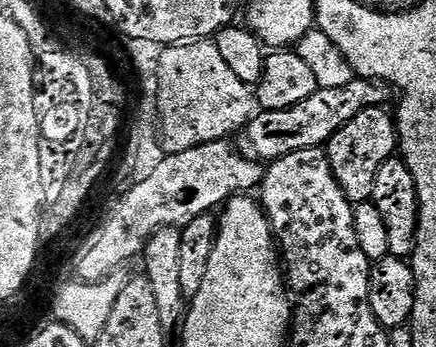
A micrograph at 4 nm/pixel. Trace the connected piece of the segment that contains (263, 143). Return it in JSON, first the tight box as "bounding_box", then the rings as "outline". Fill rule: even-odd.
{"bounding_box":[245,77,389,161],"outline":[[[355,77],[343,88],[320,87],[313,97],[305,97],[305,101],[289,109],[260,110],[245,128],[247,147],[252,151],[250,154],[259,161],[274,161],[301,149],[322,148],[345,124],[353,121],[357,113],[370,107],[383,107],[387,90],[389,87],[386,82]]]}

